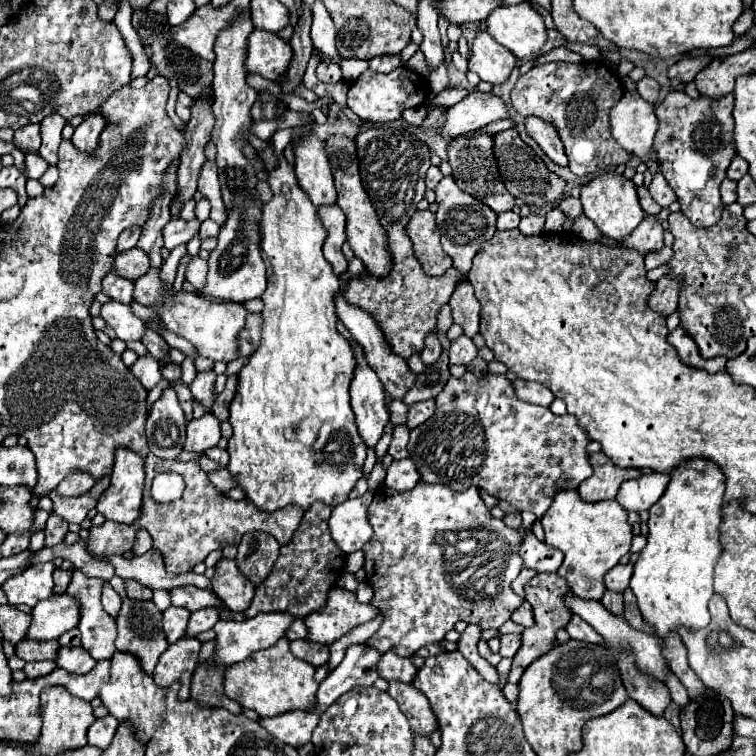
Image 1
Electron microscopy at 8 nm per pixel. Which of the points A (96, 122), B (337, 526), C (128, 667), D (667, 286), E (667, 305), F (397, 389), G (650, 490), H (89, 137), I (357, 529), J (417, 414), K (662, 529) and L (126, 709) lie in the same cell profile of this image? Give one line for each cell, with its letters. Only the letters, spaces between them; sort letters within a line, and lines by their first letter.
A H
B I
C L
D E
F
G
J
K

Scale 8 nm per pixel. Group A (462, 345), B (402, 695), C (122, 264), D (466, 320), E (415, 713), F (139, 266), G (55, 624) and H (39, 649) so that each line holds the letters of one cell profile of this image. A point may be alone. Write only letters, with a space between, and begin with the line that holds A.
A
B E
C F
D
G
H

